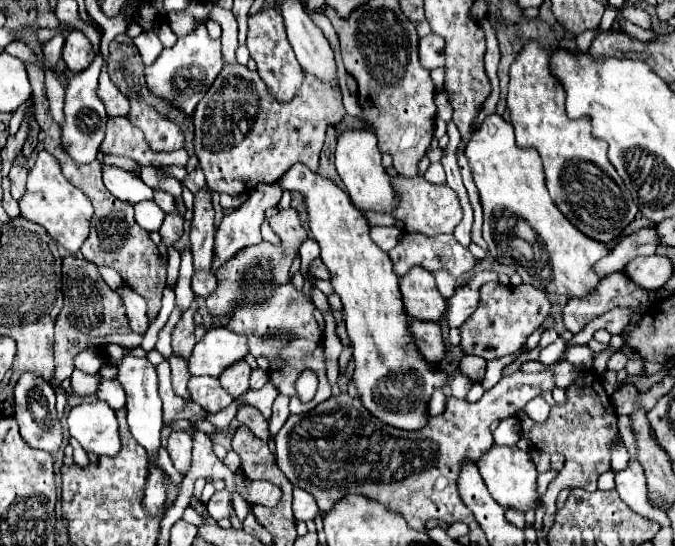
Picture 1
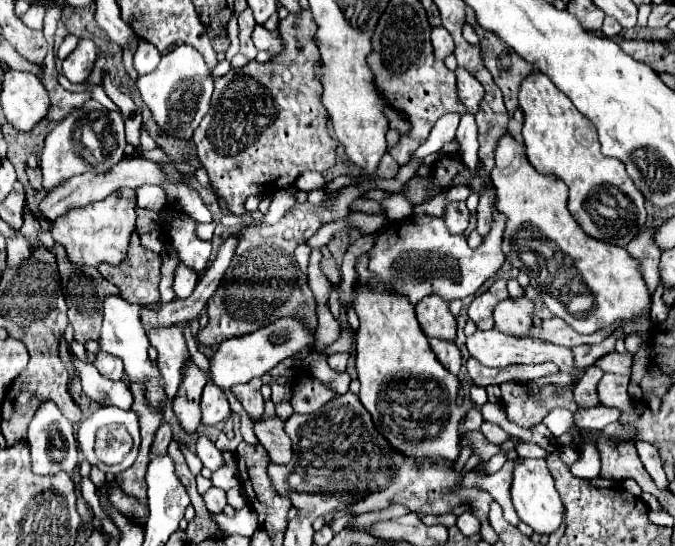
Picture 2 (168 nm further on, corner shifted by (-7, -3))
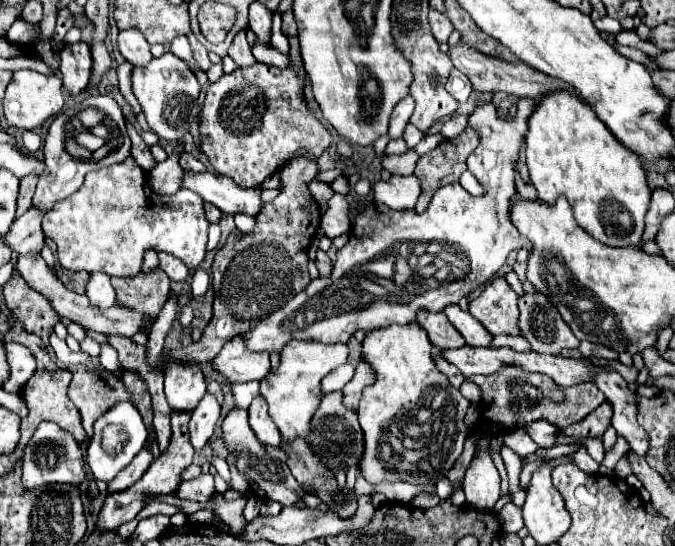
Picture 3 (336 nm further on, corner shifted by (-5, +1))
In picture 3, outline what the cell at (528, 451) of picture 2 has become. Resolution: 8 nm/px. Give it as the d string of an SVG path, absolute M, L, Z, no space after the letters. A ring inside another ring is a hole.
M584 444L580 445L580 448L570 457L574 460L574 463L584 472L593 474L598 473L598 470L601 466L600 463L597 463L593 458L588 454Z

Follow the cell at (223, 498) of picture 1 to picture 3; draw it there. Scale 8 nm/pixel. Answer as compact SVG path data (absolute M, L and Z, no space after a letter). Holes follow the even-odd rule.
M202 474L196 480L182 482L176 490L178 498L186 498L192 502L208 502L208 500L212 500L214 494L216 494L216 490L214 490L212 474Z

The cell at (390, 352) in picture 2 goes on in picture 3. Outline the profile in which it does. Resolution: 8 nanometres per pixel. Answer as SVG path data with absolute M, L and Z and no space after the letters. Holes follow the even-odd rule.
M410 322L408 326L386 326L374 328L366 334L362 342L362 360L374 370L374 384L366 386L358 406L360 426L364 430L366 454L362 462L362 476L372 482L410 482L416 486L426 486L428 480L440 480L452 468L456 458L462 454L464 440L468 438L468 428L464 426L464 414L470 402L454 388L448 378L436 368L432 360L434 346L430 344L426 330Z

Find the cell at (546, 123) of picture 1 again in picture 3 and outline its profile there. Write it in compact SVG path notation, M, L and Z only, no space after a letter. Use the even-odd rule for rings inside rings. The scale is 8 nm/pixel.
M554 90L538 100L532 116L528 118L526 164L530 170L530 180L538 190L538 198L542 202L554 202L556 196L564 194L572 206L576 222L592 238L606 246L634 246L636 242L640 242L640 236L644 232L644 214L650 202L646 170L628 148L620 146L620 142L612 138L610 130L596 118L594 110L584 104L574 92Z

